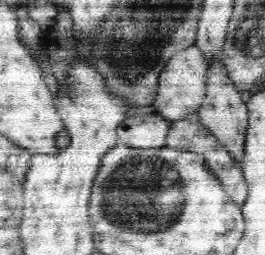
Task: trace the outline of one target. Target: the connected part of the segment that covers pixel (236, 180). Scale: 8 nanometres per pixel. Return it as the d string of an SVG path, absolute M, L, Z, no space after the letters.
M197 113L189 114L183 120L171 122L171 128L169 128L166 138L166 145L174 149L187 149L187 151L201 153L201 155L205 156L207 167L223 183L225 191L227 191L231 200L240 207L243 206L243 202L247 200L248 196L248 184L246 183L242 168L239 162L229 154L229 151L225 150L225 147L218 141L218 138L213 136L212 132L204 127L204 124L201 124L201 119L199 119Z

